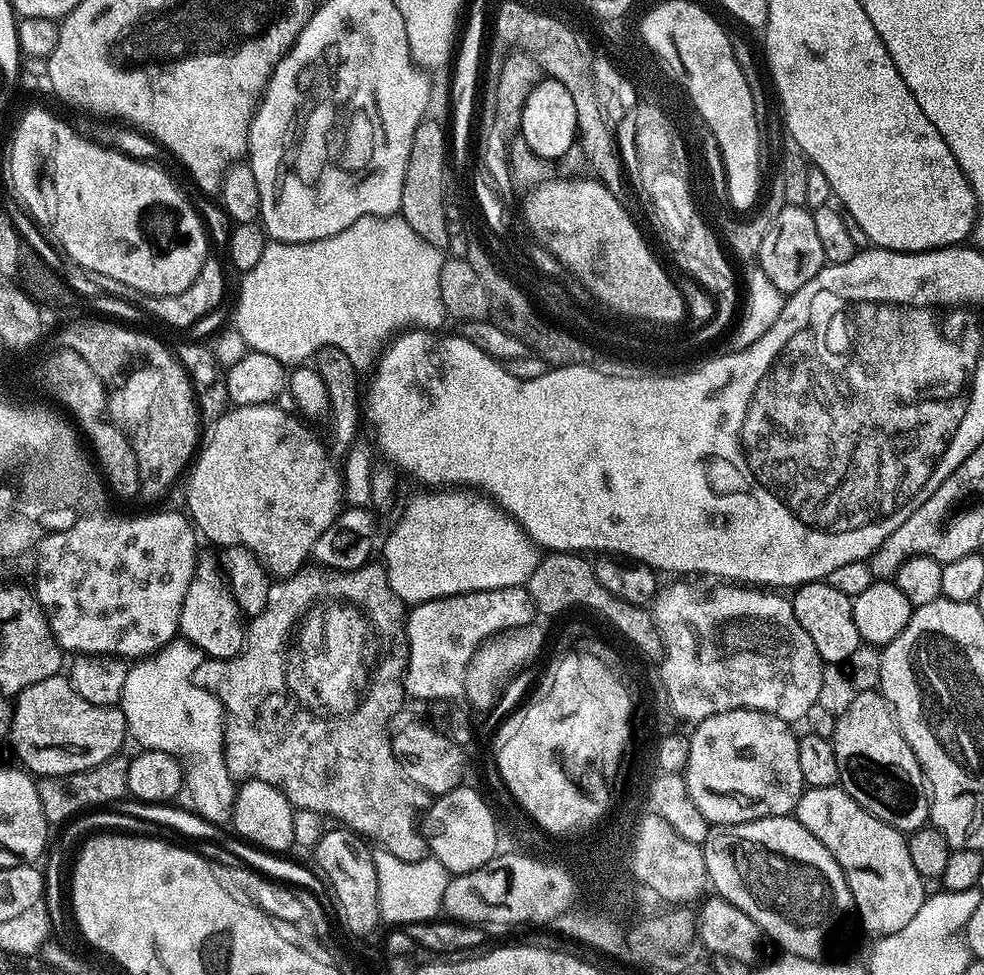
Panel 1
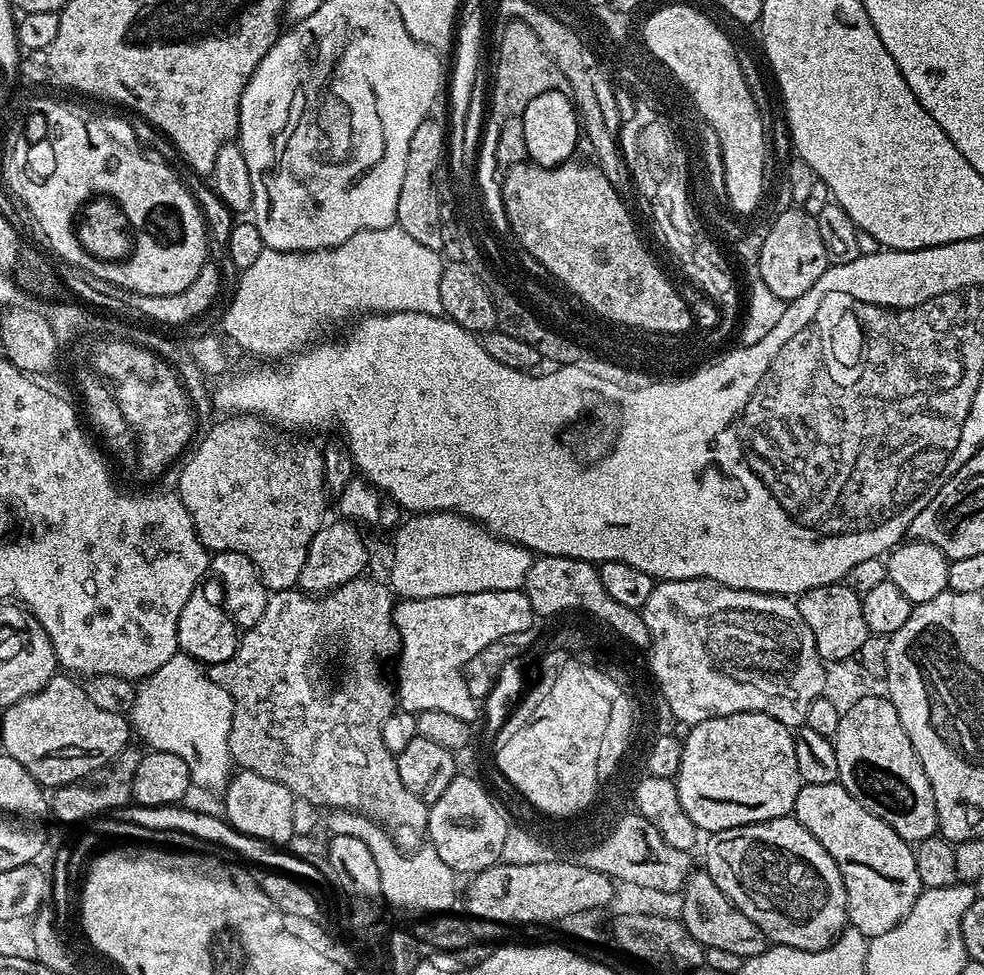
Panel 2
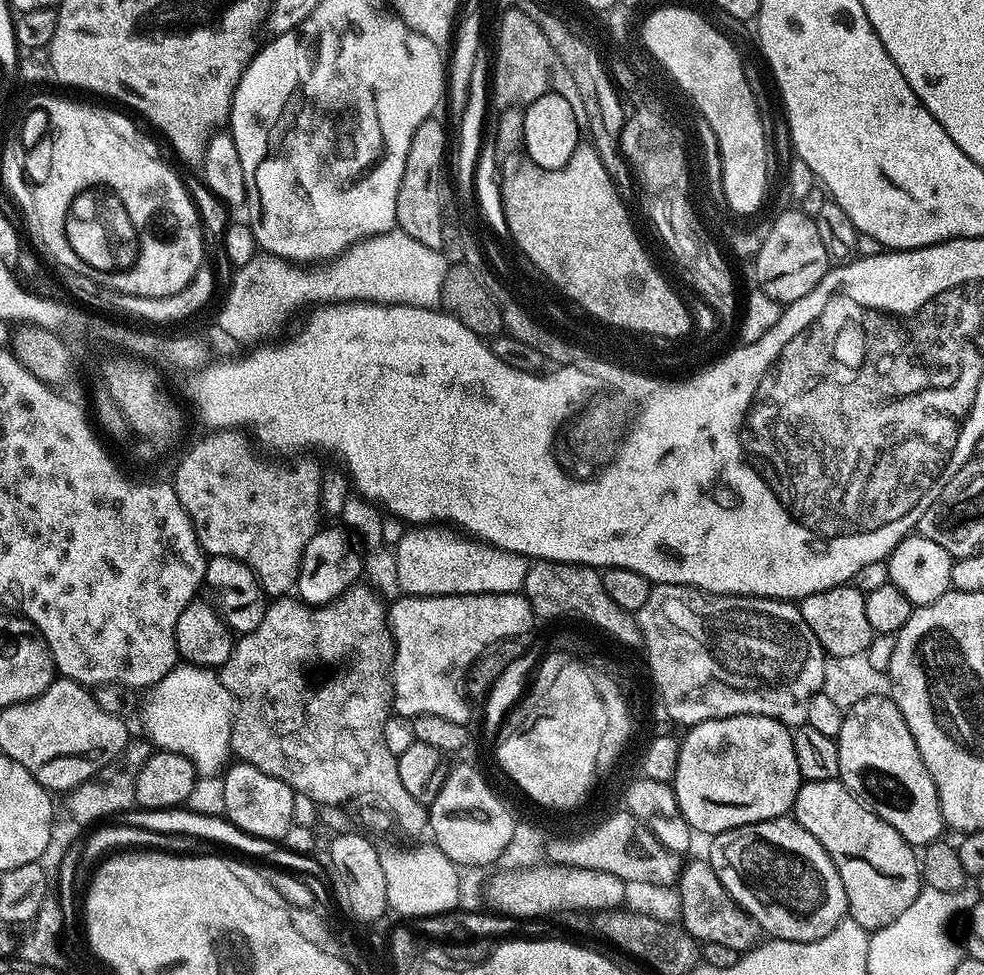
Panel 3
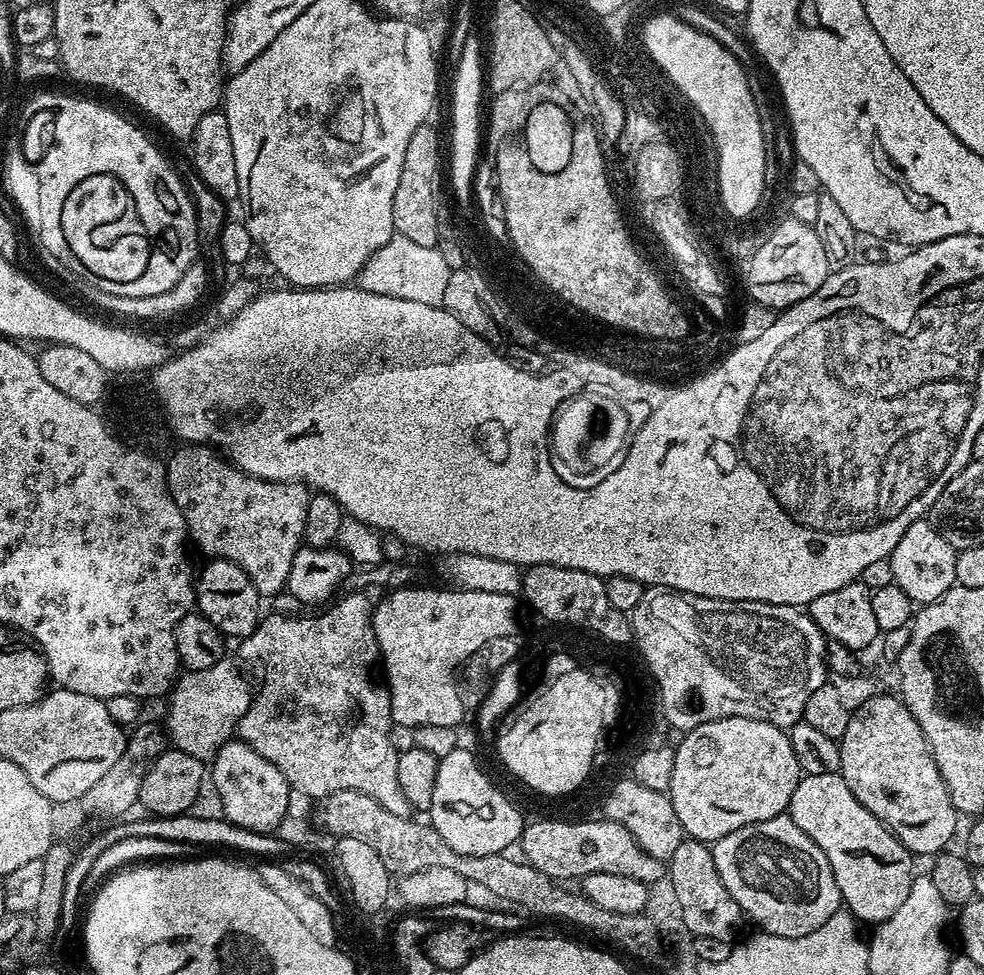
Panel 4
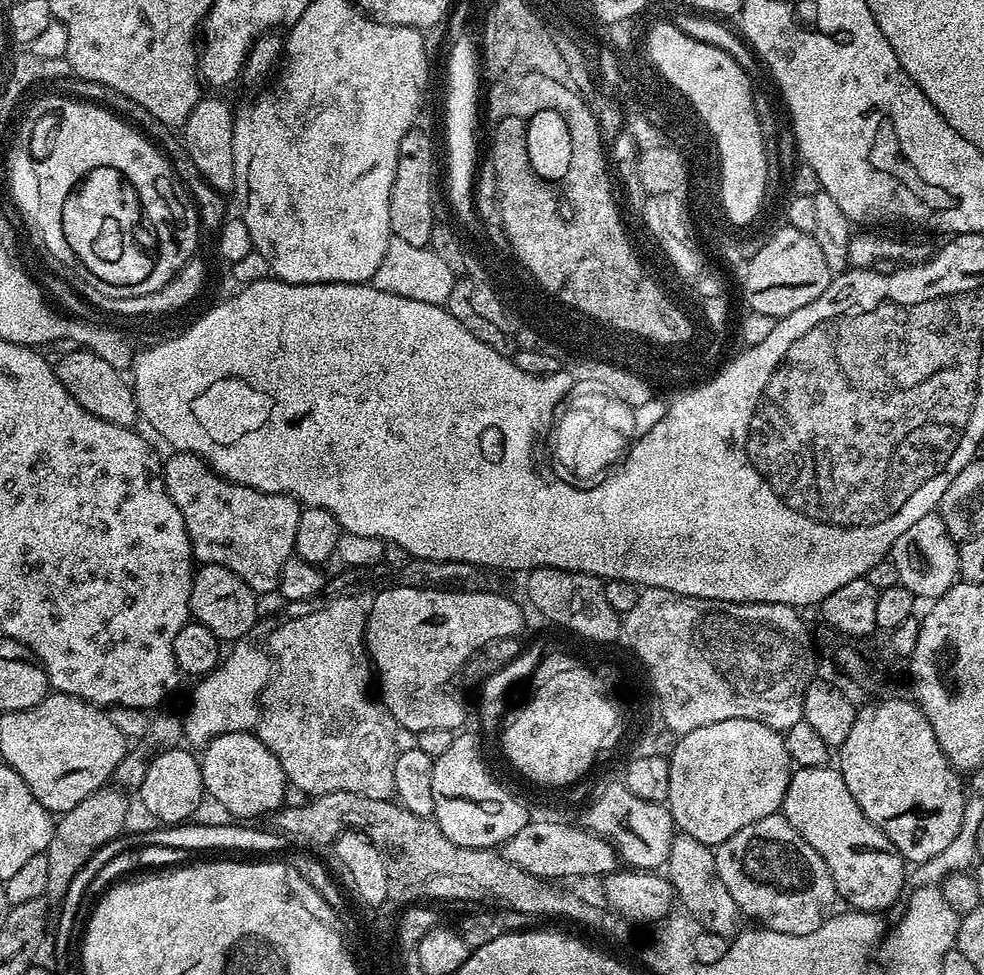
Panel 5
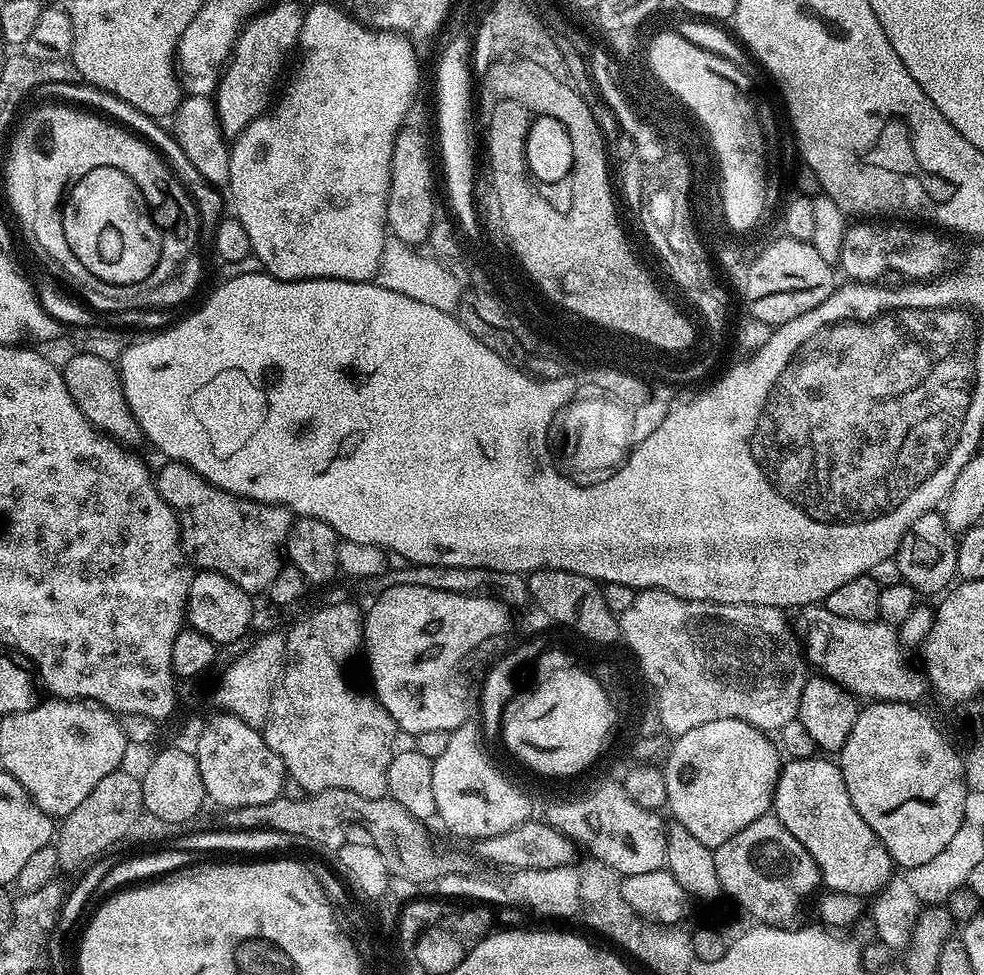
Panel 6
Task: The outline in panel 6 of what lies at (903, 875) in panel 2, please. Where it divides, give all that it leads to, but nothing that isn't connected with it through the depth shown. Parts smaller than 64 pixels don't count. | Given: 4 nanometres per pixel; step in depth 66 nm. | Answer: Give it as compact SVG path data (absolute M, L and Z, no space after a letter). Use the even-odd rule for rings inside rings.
M814 755L805 760L788 760L781 767L772 799L774 815L802 846L806 846L818 866L825 889L872 898L894 875L892 856L874 830L866 826L862 814L854 810L839 763L832 761L831 764L828 760L831 759Z

